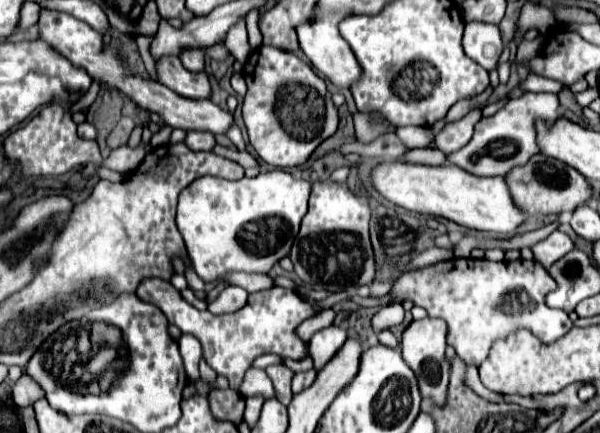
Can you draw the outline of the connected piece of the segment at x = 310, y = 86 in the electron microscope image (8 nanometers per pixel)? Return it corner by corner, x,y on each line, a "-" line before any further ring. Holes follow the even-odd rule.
259,46
249,56
245,70
243,70
243,78
249,88
247,96
243,100
243,120
249,130
249,142
255,148
255,152
259,154
259,158
265,160
269,166
275,166
275,168
301,166
325,138
335,134
339,118
337,118
337,108
333,110
331,100
327,98
325,80
319,78
311,70
311,66
307,62
303,62
301,58
297,58
295,54
281,52
273,46
-
329,114
331,114
331,130
325,132
325,128
323,128
325,116
329,116

